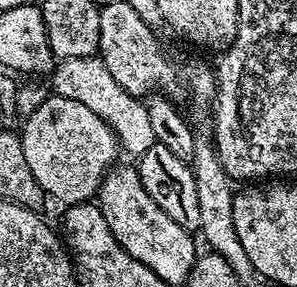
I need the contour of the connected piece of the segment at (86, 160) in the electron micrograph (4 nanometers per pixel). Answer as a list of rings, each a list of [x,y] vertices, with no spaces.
[[[48,94],[45,102],[22,123],[25,162],[29,162],[33,178],[37,178],[48,197],[52,201],[60,200],[63,206],[90,201],[98,193],[103,177],[116,163],[115,155],[120,155],[121,144],[115,138],[115,131],[97,118],[89,106],[54,94]]]

